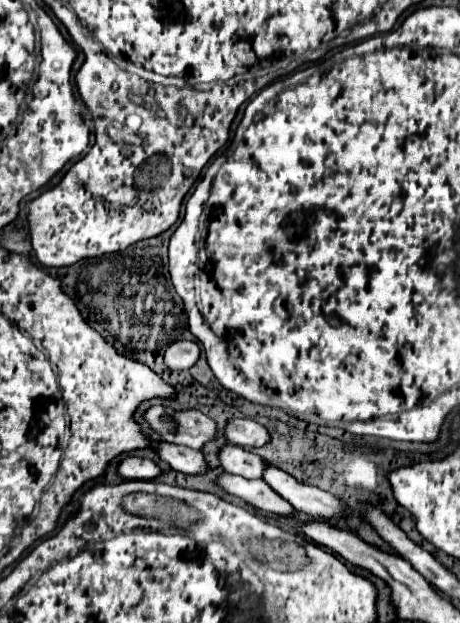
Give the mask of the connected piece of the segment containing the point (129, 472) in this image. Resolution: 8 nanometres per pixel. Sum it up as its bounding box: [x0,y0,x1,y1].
[116,457,160,479]

